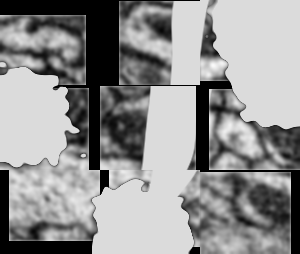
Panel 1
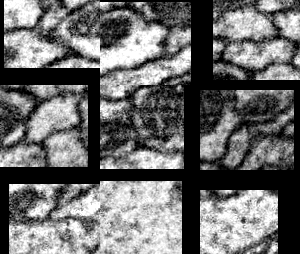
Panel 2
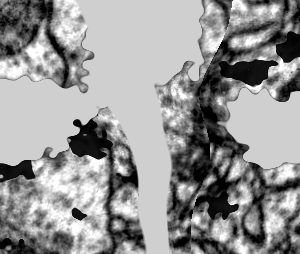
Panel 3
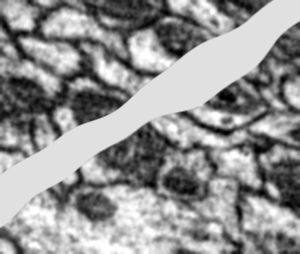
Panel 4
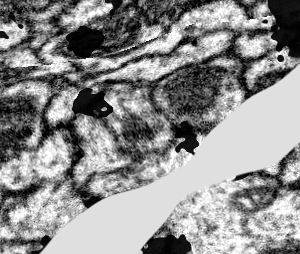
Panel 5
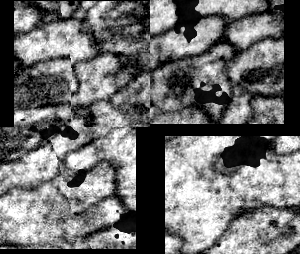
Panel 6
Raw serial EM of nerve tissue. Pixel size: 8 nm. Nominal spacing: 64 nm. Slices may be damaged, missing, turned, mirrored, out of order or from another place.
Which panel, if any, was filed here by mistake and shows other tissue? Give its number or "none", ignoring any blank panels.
3

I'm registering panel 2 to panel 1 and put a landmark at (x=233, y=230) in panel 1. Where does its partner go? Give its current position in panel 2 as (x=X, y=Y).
(x=44, y=236)

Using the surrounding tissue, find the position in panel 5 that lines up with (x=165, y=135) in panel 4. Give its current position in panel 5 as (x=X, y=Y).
(x=146, y=80)

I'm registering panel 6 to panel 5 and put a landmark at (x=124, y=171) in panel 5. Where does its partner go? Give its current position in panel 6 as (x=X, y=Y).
(x=93, y=147)

